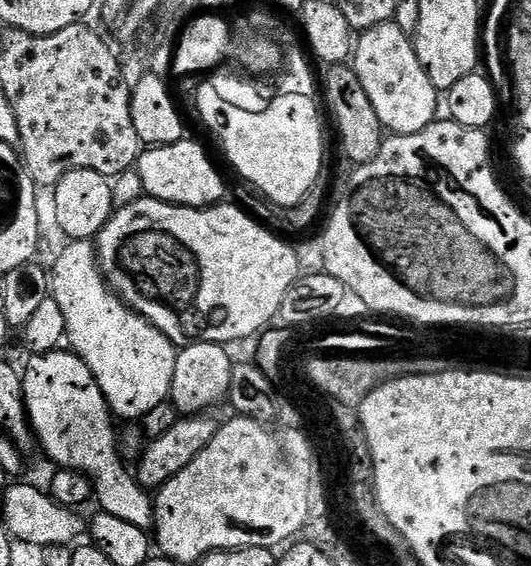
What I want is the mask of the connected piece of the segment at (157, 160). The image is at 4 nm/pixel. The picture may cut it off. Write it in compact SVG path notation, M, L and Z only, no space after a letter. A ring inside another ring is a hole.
M193 138L172 146L150 146L138 158L136 171L140 174L142 191L151 200L163 200L185 208L208 208L223 203L226 184L210 156Z

